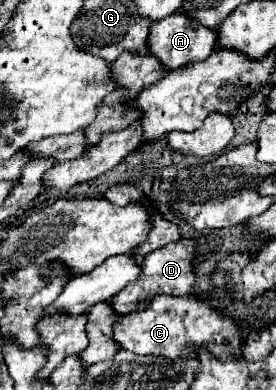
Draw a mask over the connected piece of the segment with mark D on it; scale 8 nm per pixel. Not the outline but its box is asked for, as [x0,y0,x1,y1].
[112,238,198,314]

